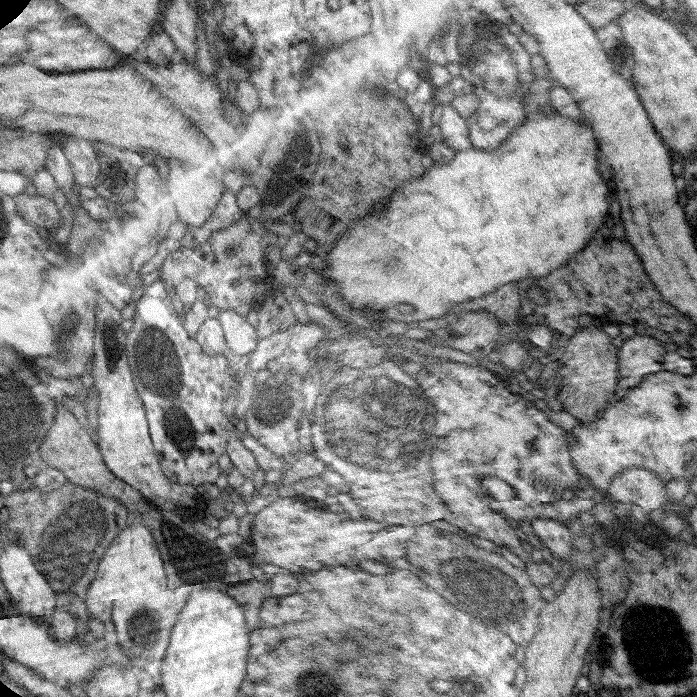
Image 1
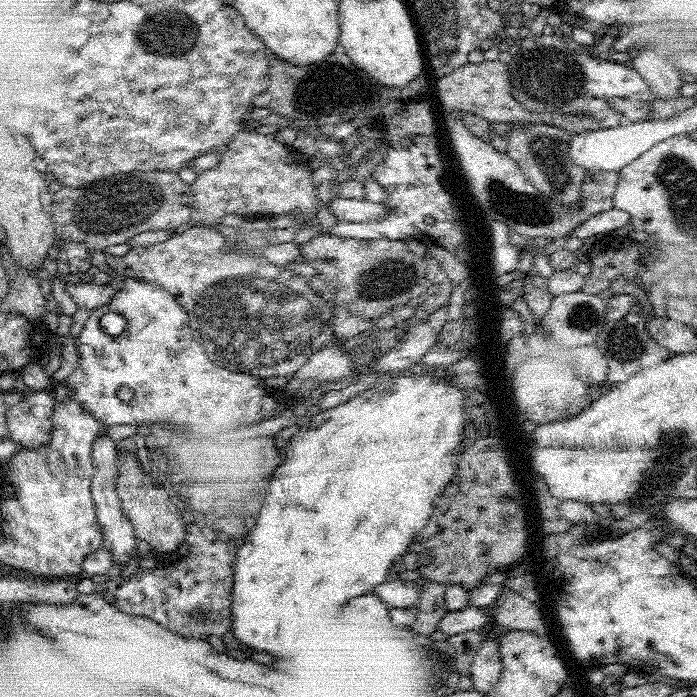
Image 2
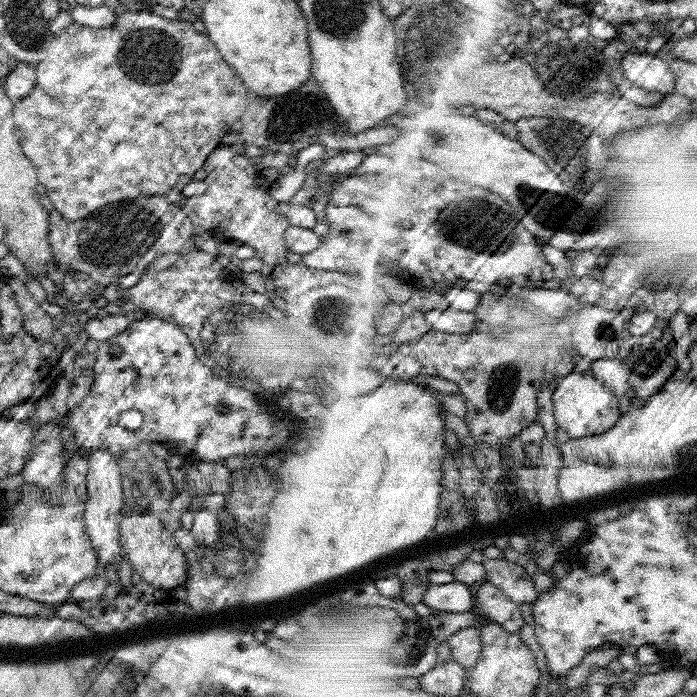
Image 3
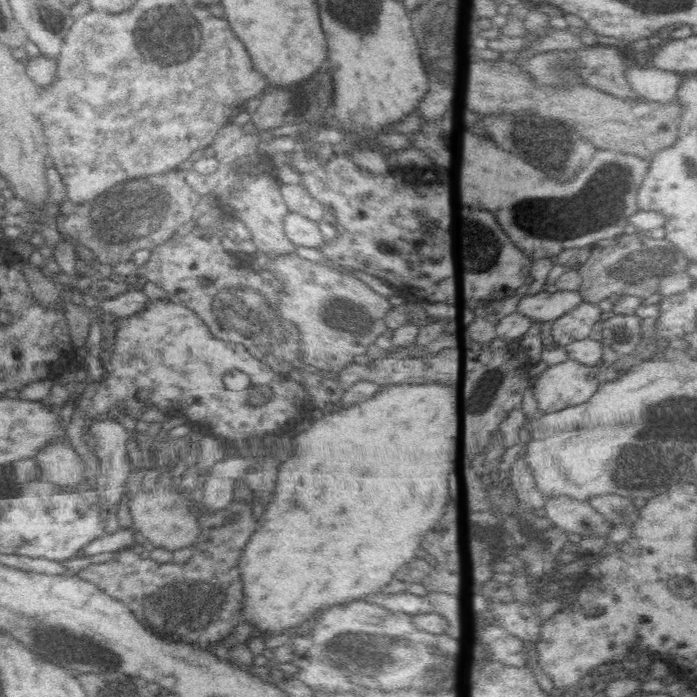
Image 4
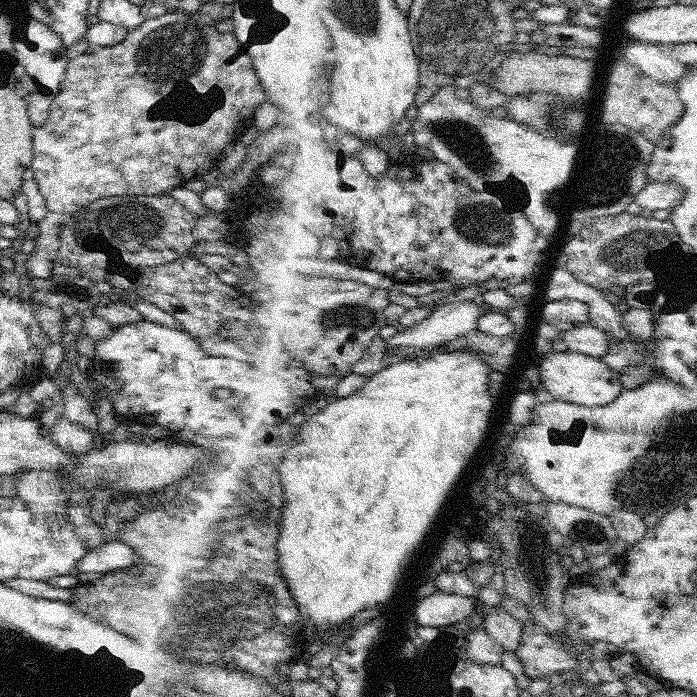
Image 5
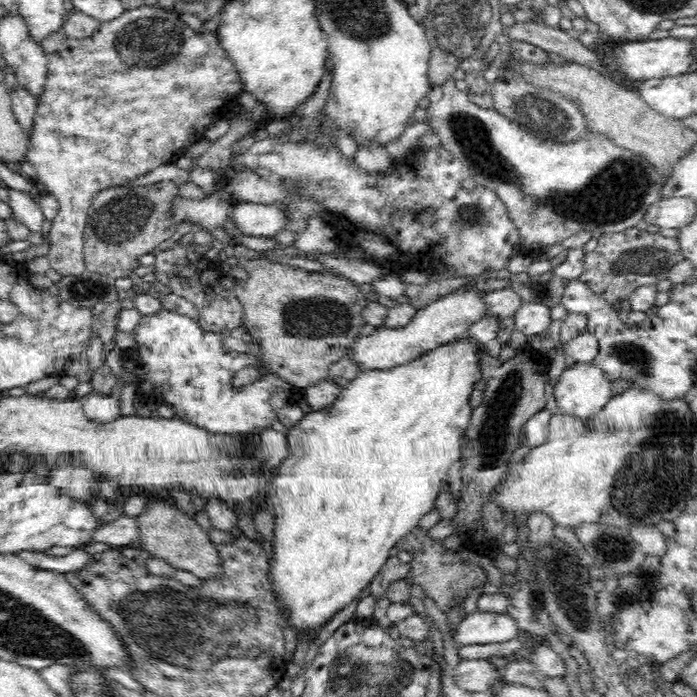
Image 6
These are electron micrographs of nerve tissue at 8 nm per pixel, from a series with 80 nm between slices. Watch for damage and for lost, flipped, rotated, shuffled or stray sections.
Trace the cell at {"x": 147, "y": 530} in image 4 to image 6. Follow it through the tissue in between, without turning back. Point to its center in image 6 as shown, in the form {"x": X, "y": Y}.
{"x": 170, "y": 536}

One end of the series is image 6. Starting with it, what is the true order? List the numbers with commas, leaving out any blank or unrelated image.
6, 5, 4, 3, 2, 1

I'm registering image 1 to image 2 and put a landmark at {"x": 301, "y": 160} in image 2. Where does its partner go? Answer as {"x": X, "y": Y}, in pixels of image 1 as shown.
{"x": 252, "y": 528}

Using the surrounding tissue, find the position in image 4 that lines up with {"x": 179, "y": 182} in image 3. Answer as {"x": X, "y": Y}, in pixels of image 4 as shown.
{"x": 190, "y": 160}

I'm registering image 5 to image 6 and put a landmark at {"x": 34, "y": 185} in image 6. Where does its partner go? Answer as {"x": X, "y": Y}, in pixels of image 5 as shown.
{"x": 27, "y": 189}

